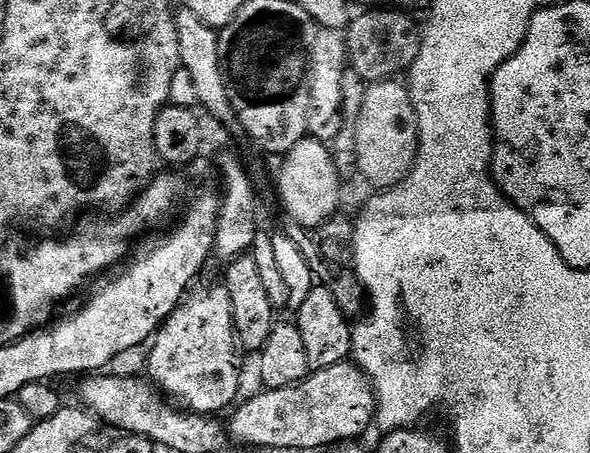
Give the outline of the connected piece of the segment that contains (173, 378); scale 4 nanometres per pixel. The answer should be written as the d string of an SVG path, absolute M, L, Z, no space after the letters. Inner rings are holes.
M225 286L196 292L183 299L178 309L163 322L153 337L149 345L150 357L146 360L145 375L183 409L203 414L222 414L218 412L224 411L226 407L229 409L239 399L238 391L242 388L242 368L238 365L240 345L234 332L232 302Z

